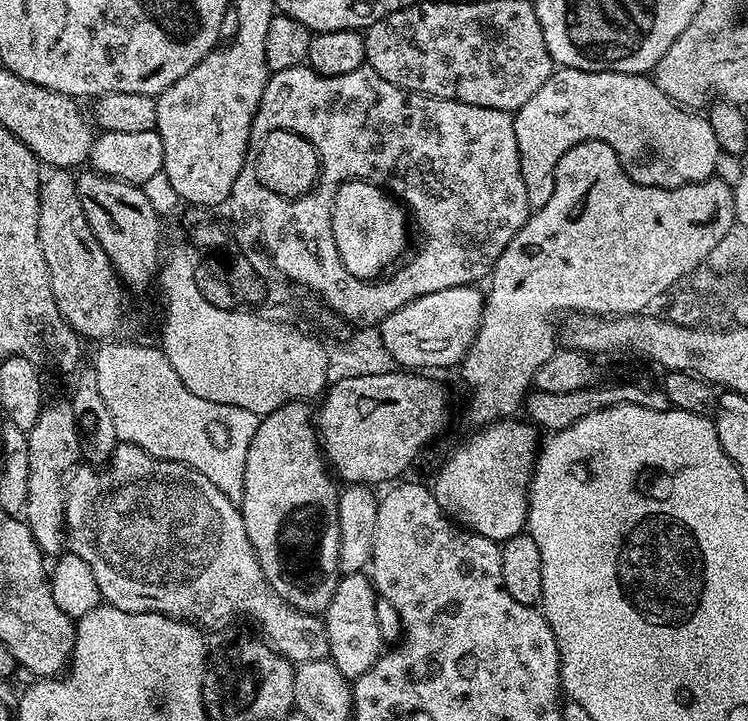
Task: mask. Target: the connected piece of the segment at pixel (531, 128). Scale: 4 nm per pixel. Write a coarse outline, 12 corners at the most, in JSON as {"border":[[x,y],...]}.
{"border":[[557,67],[514,114],[532,210],[570,146],[631,180],[713,179],[707,115],[635,72]]}

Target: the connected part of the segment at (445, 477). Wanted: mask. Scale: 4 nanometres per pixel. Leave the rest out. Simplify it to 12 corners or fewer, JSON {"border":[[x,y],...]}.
{"border":[[537,429],[473,431],[430,484],[449,520],[525,531]]}

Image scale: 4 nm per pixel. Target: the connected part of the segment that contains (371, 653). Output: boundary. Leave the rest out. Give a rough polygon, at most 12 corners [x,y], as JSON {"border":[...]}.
{"border":[[341,575],[322,613],[329,657],[349,682],[382,654],[377,595]]}

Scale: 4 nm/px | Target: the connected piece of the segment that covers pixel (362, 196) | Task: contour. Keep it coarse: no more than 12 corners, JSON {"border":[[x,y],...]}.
{"border":[[369,180],[332,196],[342,266],[377,279],[409,251],[409,213]]}

